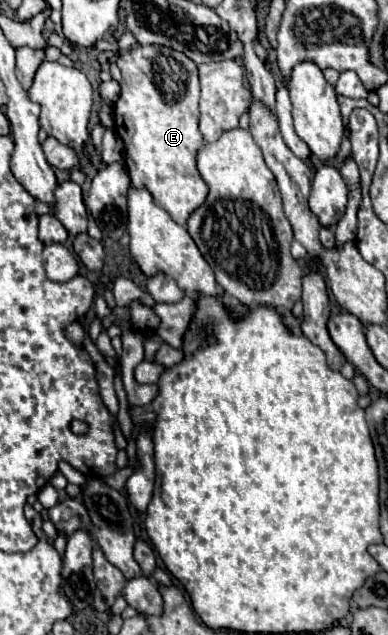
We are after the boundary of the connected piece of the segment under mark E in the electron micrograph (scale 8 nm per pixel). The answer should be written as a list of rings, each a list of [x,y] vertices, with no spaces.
[[[134,45],[126,53],[118,57],[118,67],[122,71],[122,93],[114,103],[114,131],[124,141],[126,149],[126,167],[134,187],[150,189],[154,201],[168,211],[168,215],[184,225],[194,209],[198,209],[206,195],[208,185],[200,177],[196,169],[196,153],[204,145],[204,137],[198,129],[198,99],[200,99],[200,83],[198,83],[198,67],[184,53],[174,51],[164,45]]]

